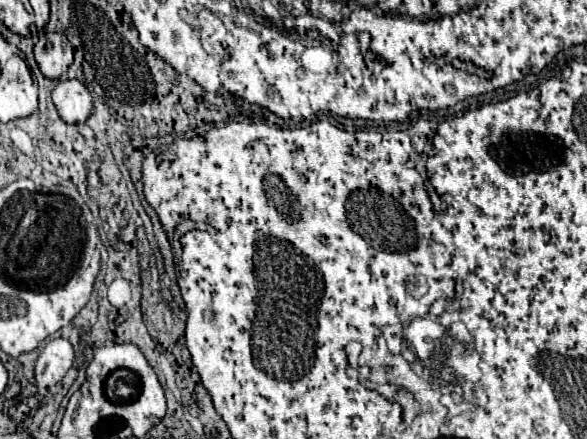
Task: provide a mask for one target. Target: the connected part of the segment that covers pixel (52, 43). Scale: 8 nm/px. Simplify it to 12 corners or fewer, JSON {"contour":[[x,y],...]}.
{"contour":[[42,33],[34,45],[40,71],[62,77],[72,45],[62,33]]}

